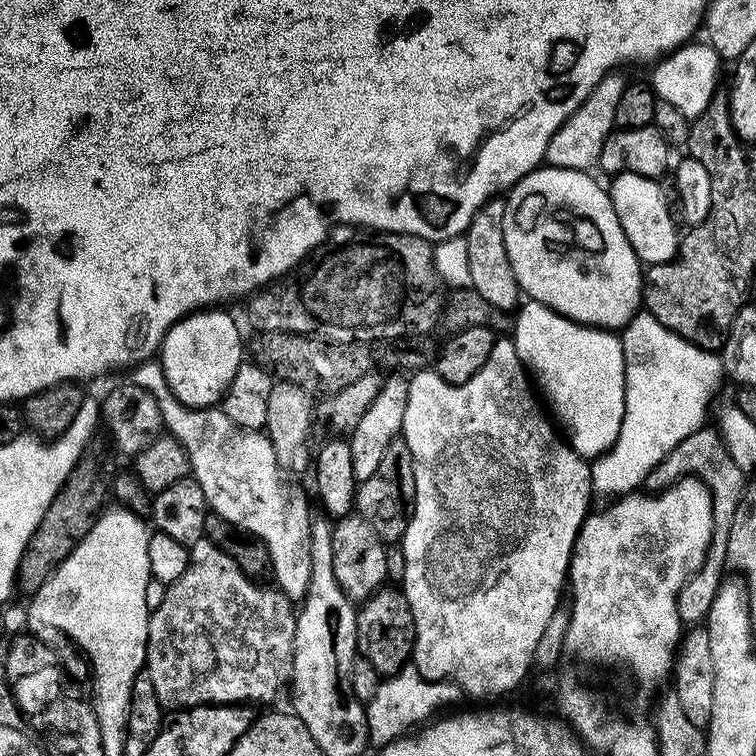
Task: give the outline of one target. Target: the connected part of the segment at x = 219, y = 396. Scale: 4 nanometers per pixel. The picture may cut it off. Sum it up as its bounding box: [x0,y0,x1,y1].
[158,310,246,408]

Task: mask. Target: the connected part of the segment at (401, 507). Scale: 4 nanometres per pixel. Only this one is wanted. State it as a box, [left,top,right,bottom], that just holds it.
[355,438,415,545]

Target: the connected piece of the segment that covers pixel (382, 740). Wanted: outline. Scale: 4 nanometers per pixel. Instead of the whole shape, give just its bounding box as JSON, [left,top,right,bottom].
[367,666,461,746]

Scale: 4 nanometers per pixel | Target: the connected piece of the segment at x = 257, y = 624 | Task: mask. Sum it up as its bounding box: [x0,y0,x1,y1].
[146,539,296,710]

